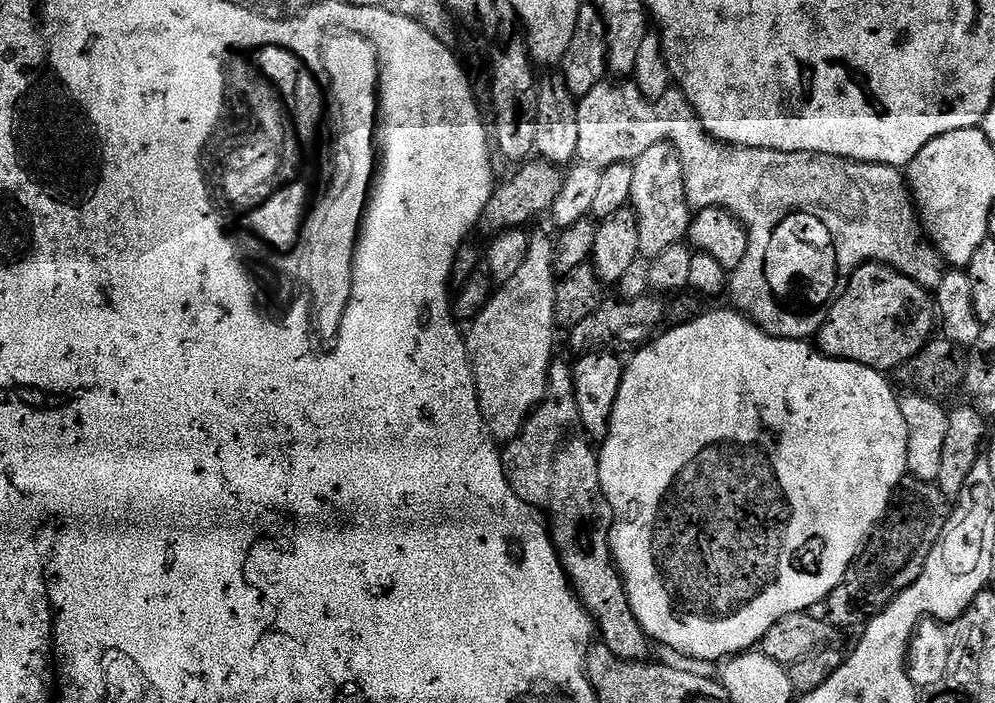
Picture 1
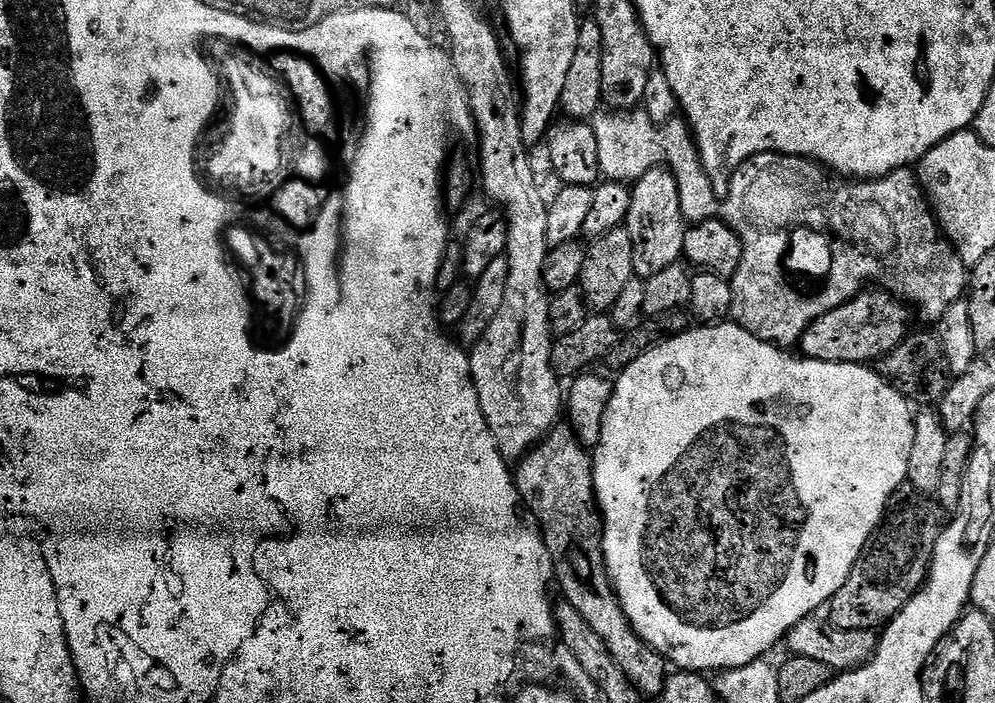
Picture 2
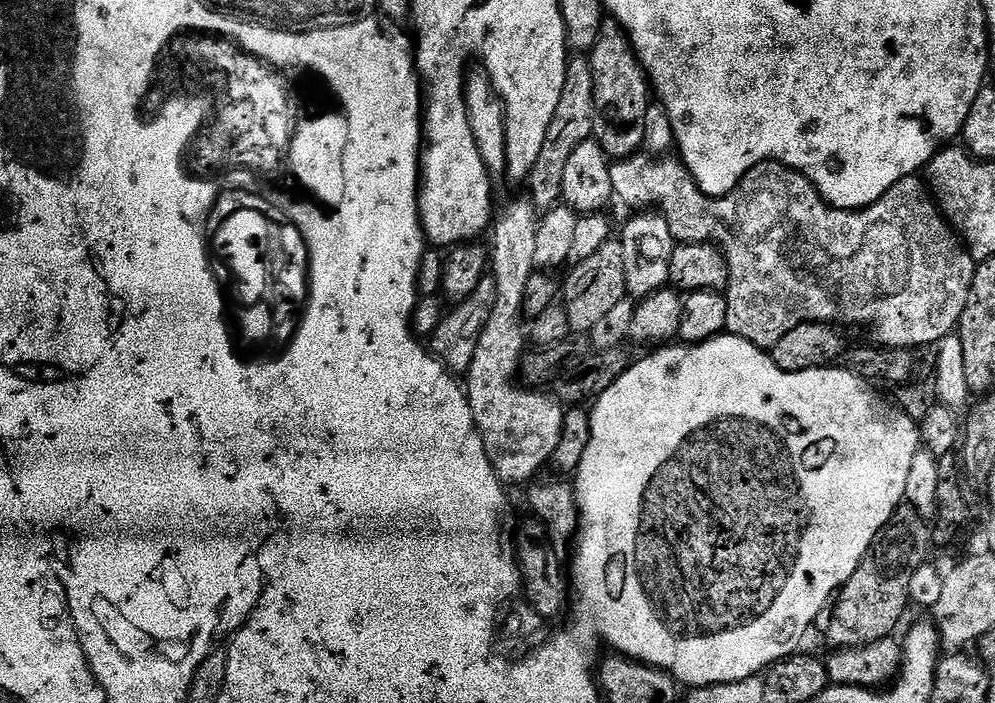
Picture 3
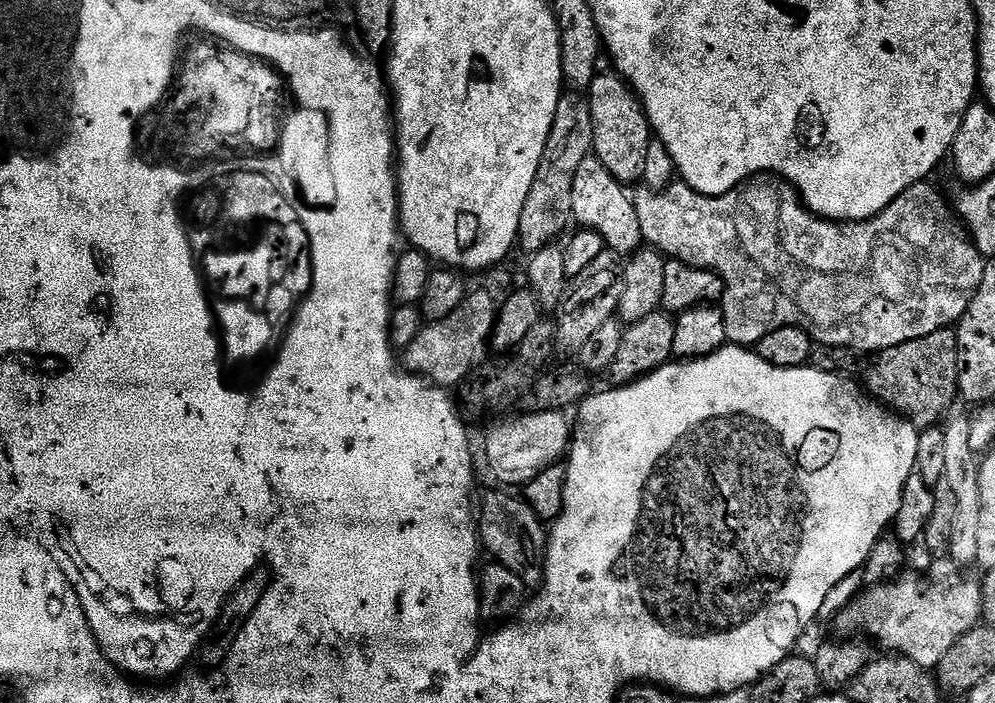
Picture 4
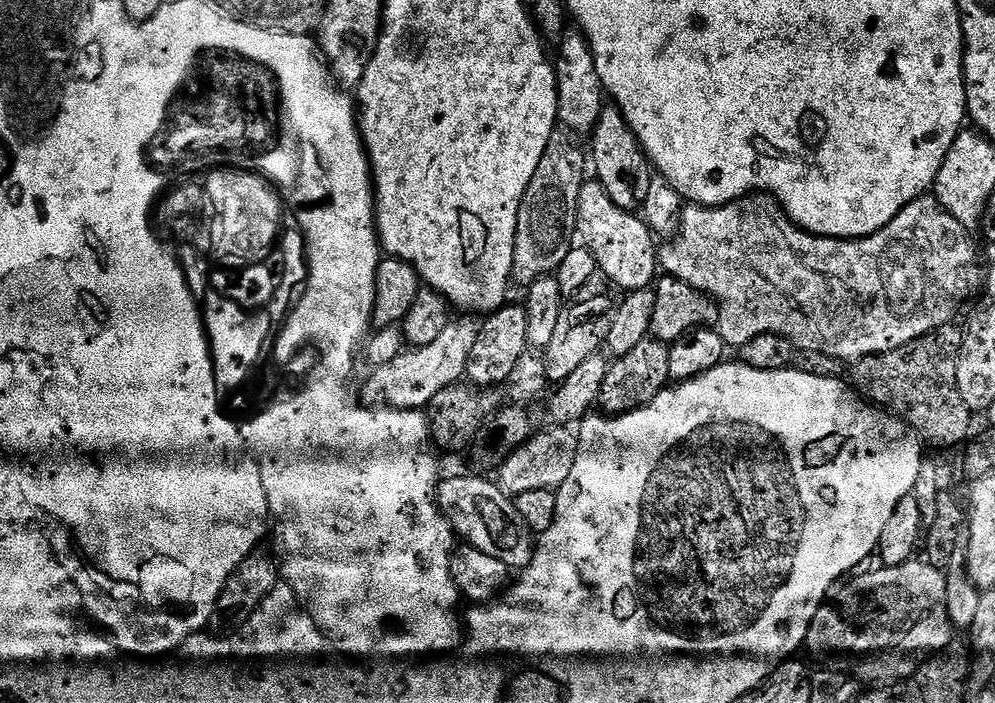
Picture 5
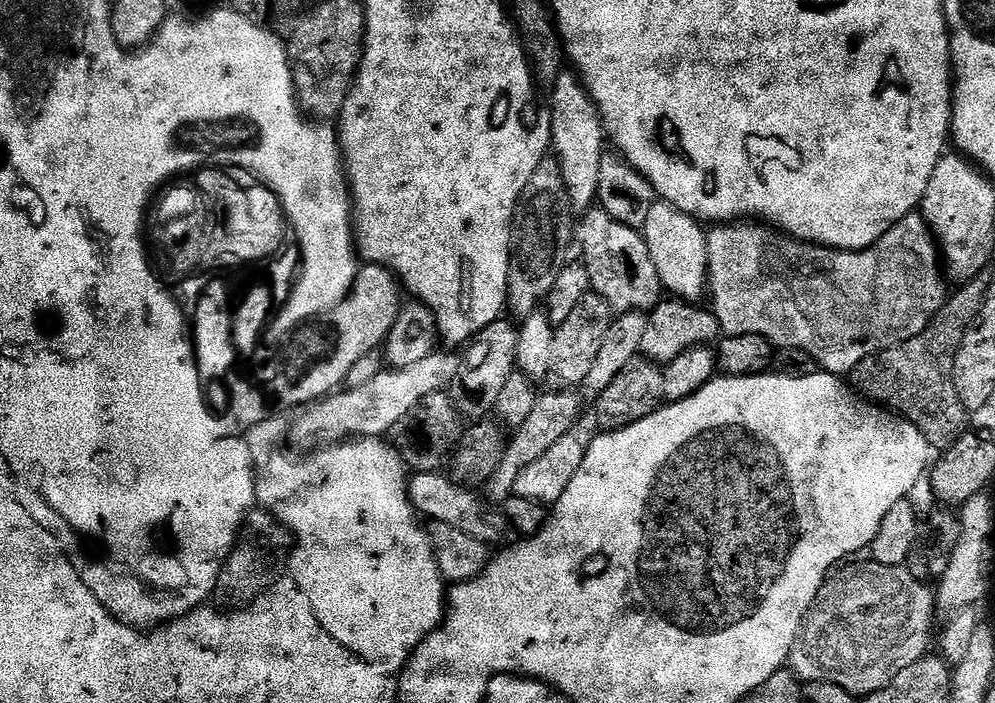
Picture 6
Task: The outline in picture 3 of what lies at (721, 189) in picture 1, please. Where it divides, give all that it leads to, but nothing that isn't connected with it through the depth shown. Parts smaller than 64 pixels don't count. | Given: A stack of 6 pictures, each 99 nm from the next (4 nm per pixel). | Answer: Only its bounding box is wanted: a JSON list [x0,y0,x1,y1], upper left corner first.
[610,154,978,350]

